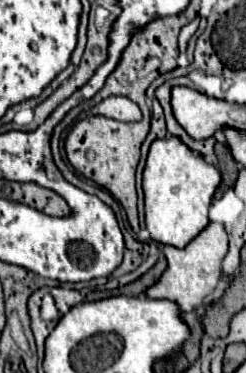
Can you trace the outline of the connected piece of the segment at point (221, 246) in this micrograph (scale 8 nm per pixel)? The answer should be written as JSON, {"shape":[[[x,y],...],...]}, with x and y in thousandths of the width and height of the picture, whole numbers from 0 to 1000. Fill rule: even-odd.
{"shape":[[[850,598],[752,668],[687,662],[687,657],[646,657],[646,668],[679,689],[679,727],[663,743],[598,775],[598,791],[614,802],[687,802],[736,818],[744,834],[793,834],[801,823],[833,818],[833,796],[850,796],[898,743],[898,700],[931,673],[931,646],[923,625],[898,598]]]}

